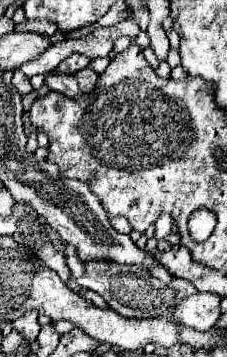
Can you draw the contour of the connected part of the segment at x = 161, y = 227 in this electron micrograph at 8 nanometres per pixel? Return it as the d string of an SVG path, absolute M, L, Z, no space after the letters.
M162 214L155 222L154 236L157 239L161 237L169 237L169 229L172 228L173 219L169 214Z

